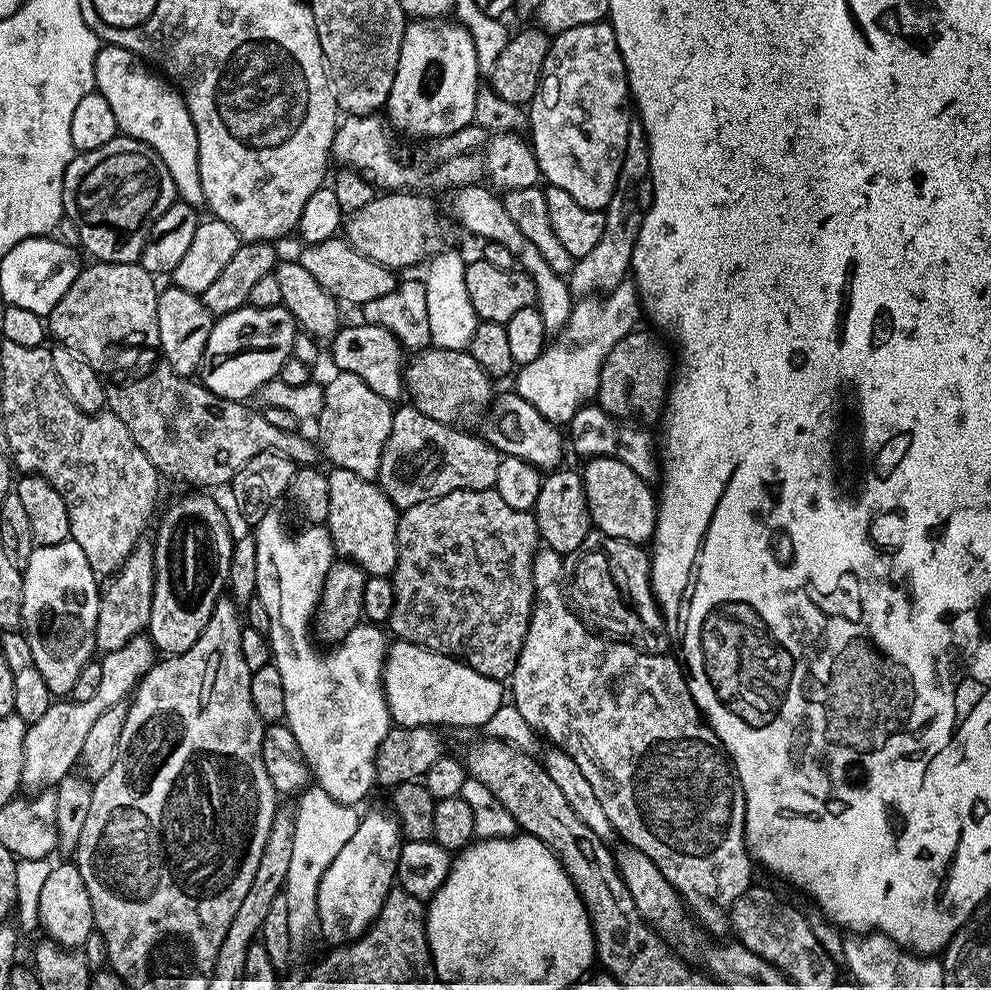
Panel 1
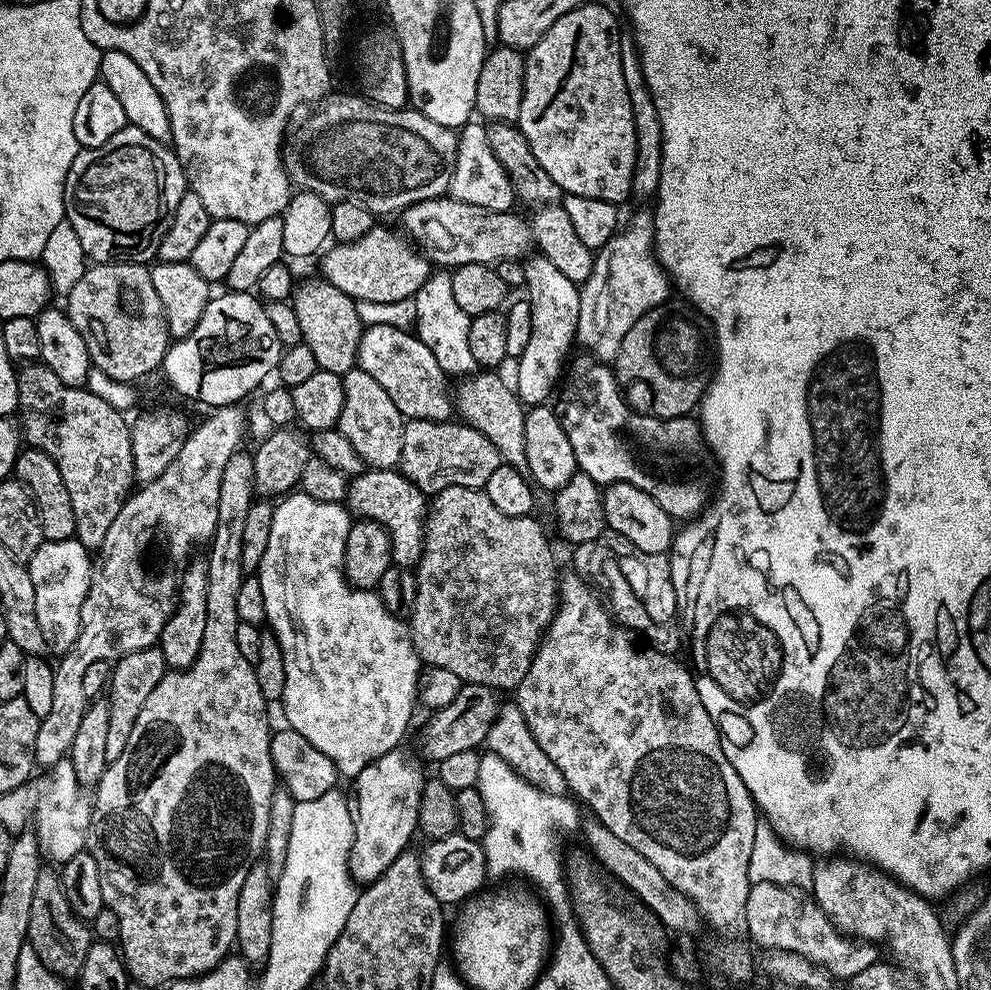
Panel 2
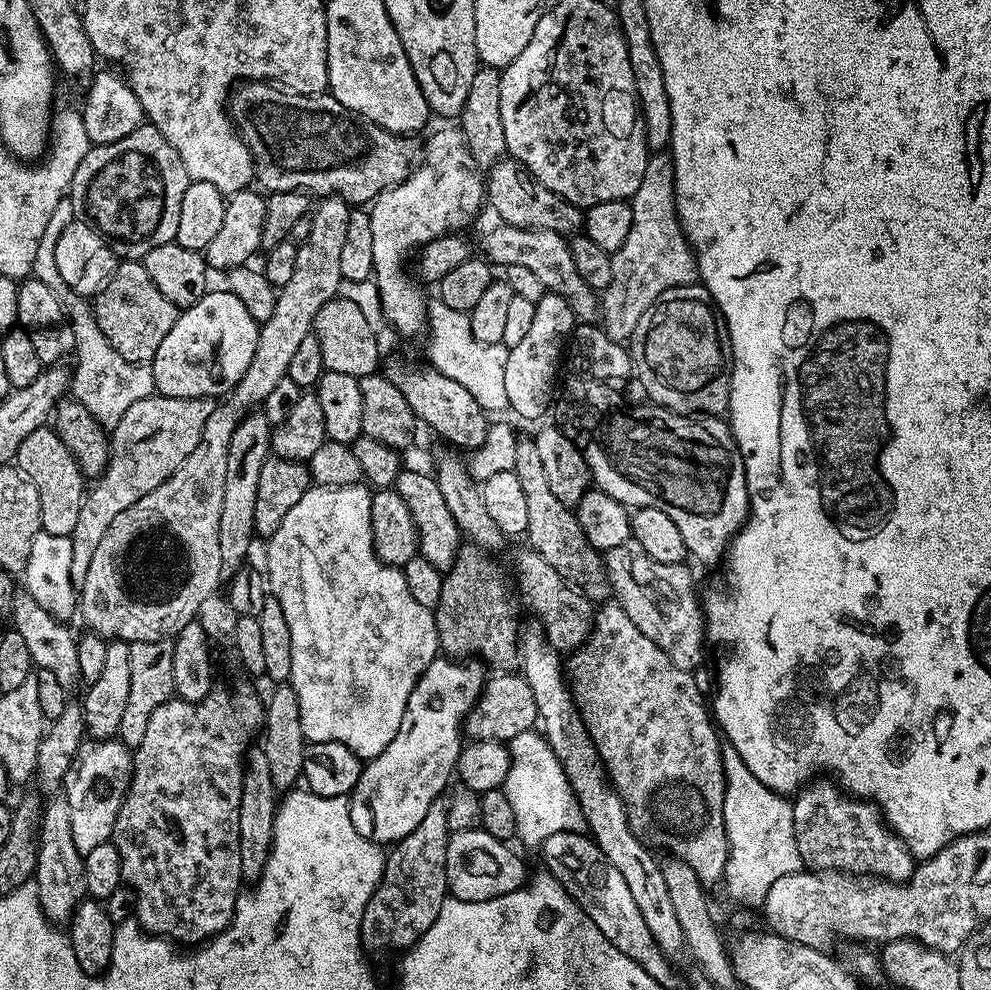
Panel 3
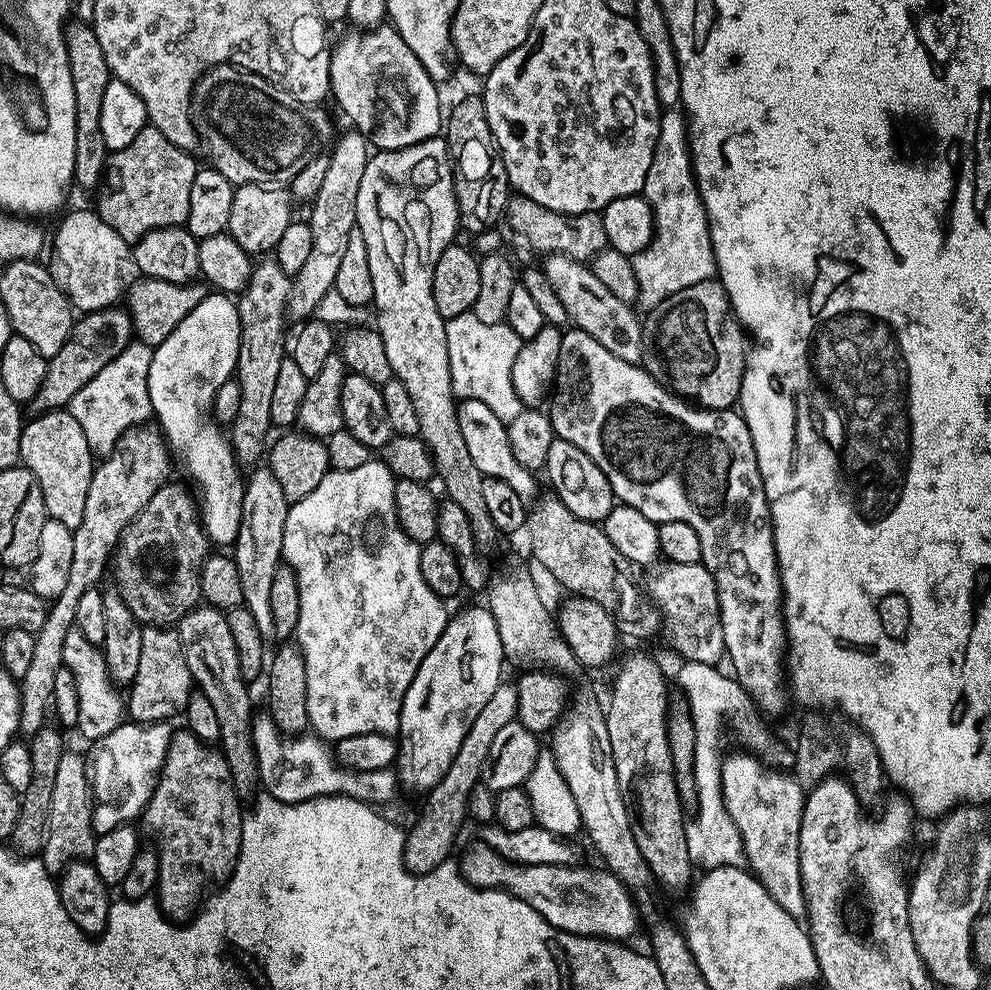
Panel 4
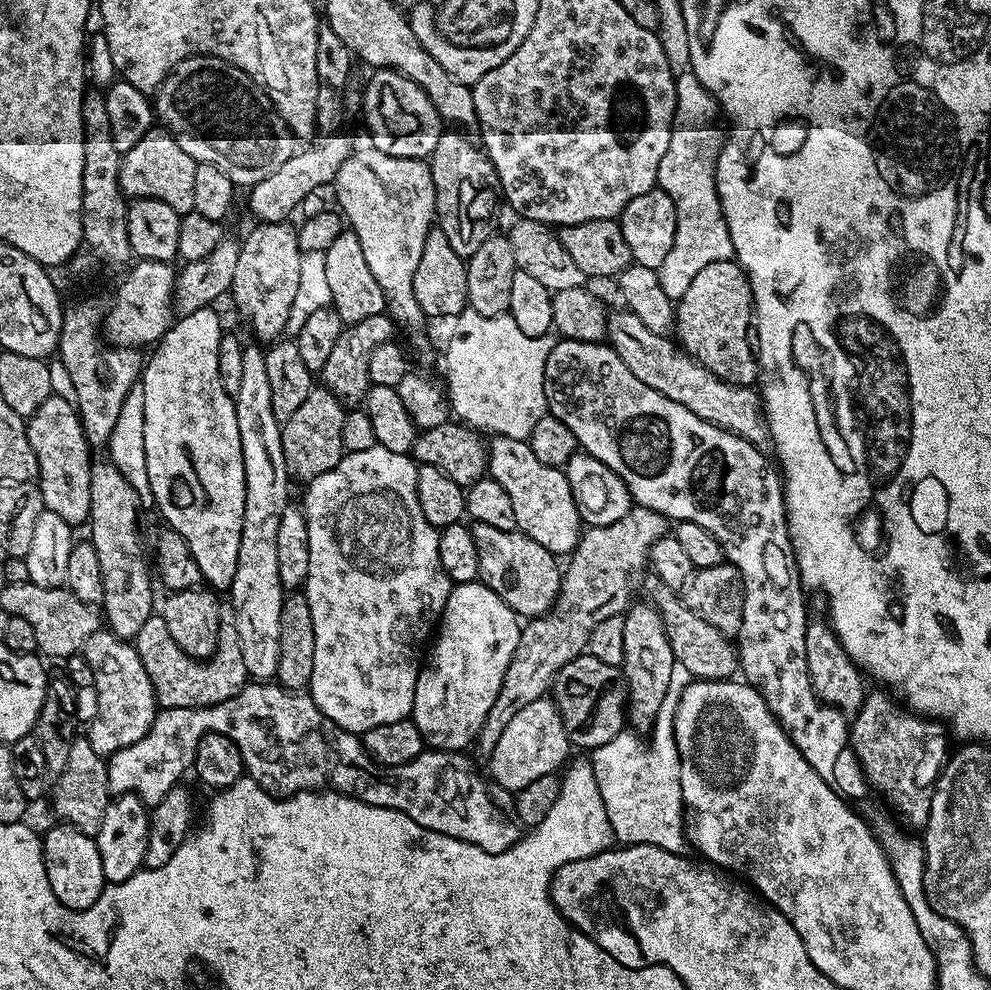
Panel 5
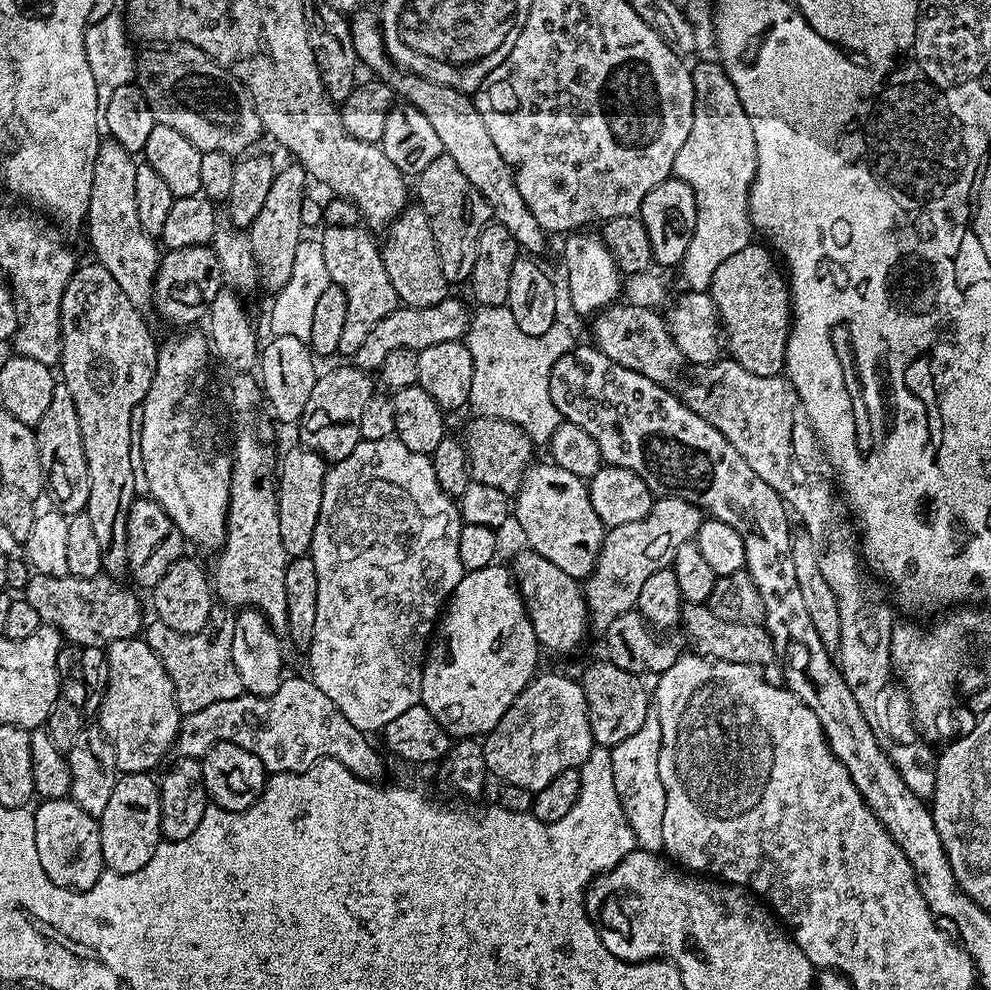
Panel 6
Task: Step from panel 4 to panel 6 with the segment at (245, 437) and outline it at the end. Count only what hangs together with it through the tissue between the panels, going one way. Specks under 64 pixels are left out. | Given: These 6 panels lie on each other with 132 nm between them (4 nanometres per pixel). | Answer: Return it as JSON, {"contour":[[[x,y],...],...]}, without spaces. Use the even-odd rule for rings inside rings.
{"contour":[[[291,163],[277,171],[274,186],[270,186],[270,194],[262,210],[258,210],[258,218],[254,218],[250,225],[256,267],[262,273],[263,287],[271,290],[279,290],[286,286],[286,282],[290,282],[290,270],[294,270],[294,254],[298,254],[302,239],[300,227],[304,224],[304,191],[310,185],[310,177],[304,171],[303,164]]]}

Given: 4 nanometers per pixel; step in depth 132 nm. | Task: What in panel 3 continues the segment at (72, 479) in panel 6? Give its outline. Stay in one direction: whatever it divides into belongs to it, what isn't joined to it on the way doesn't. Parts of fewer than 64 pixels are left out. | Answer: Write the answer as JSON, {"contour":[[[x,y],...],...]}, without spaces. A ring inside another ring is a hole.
{"contour":[[[45,426],[34,430],[34,434],[29,434],[23,440],[22,446],[18,446],[14,464],[27,474],[30,482],[34,482],[35,488],[38,489],[42,531],[46,534],[71,536],[78,522],[78,510],[82,510],[82,502],[86,495],[86,477],[55,427]]]}

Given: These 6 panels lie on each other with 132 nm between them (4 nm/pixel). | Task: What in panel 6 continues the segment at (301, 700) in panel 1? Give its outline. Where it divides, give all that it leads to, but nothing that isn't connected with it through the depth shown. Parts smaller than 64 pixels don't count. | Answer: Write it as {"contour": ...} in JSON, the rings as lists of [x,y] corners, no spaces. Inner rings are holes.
{"contour":[[[398,439],[378,442],[361,440],[354,450],[350,450],[350,454],[346,454],[346,458],[335,461],[329,467],[324,479],[322,514],[318,514],[318,526],[314,526],[314,542],[310,553],[314,568],[318,570],[318,619],[314,622],[314,638],[306,650],[306,656],[308,668],[312,671],[309,672],[310,678],[318,690],[322,690],[322,694],[326,694],[326,698],[330,698],[330,702],[334,702],[334,706],[346,714],[350,726],[362,733],[379,733],[393,718],[398,718],[398,714],[420,703],[424,661],[438,624],[437,617],[443,613],[453,590],[465,573],[462,558],[458,554],[461,523],[460,505],[453,497],[446,495],[442,486],[438,486],[431,455],[423,456],[414,450],[406,450],[406,446],[402,446]]]}

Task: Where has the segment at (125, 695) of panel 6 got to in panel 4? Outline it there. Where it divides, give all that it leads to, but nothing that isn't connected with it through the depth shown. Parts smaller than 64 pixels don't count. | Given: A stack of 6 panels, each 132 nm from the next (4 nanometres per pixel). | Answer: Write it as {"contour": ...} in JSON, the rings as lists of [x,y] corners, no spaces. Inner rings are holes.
{"contour":[[[75,626],[69,628],[64,639],[62,665],[70,670],[70,674],[74,674],[74,686],[78,686],[78,722],[75,731],[81,732],[86,738],[85,741],[102,738],[110,734],[110,730],[125,723],[126,700],[106,670],[103,651]]]}

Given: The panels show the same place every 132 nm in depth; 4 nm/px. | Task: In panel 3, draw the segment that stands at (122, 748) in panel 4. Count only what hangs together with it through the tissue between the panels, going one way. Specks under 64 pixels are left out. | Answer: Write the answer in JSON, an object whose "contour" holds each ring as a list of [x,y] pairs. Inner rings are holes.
{"contour":[[[119,739],[81,743],[62,785],[62,795],[70,808],[70,830],[74,830],[74,846],[78,846],[80,853],[89,852],[94,850],[94,846],[111,841],[114,822],[131,780],[132,752]]]}

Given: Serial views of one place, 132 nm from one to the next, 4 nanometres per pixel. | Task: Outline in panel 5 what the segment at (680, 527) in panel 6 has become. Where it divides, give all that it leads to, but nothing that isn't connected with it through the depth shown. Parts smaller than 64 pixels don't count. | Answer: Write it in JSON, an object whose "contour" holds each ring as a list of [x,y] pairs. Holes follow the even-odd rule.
{"contour":[[[633,506],[623,518],[618,518],[618,522],[588,528],[581,535],[575,550],[567,557],[568,565],[563,565],[560,592],[551,610],[529,619],[520,629],[514,658],[510,658],[506,678],[502,678],[502,690],[498,690],[498,698],[494,698],[494,706],[490,706],[490,714],[486,714],[486,722],[482,722],[482,730],[476,735],[474,749],[477,757],[491,757],[494,746],[498,746],[498,738],[502,738],[502,730],[510,726],[514,714],[530,706],[530,702],[545,699],[562,666],[585,655],[590,634],[594,634],[598,622],[621,615],[633,603],[632,583],[636,575],[638,580],[649,567],[653,546],[669,532],[667,516]]]}

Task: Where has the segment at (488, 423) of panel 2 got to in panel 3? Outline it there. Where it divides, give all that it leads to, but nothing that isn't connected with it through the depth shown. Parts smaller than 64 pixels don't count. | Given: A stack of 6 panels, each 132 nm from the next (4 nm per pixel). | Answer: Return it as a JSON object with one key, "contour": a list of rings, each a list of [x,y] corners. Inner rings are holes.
{"contour":[[[521,435],[518,439],[518,458],[514,470],[522,482],[522,491],[526,497],[528,514],[526,540],[532,543],[529,544],[531,551],[546,558],[546,562],[550,562],[550,566],[558,570],[560,577],[587,600],[607,601],[610,596],[610,585],[608,570],[604,566],[604,556],[597,552],[594,546],[590,546],[586,534],[582,534],[582,526],[578,526],[575,511],[558,502],[558,498],[554,498],[538,455],[538,446],[531,435]]]}

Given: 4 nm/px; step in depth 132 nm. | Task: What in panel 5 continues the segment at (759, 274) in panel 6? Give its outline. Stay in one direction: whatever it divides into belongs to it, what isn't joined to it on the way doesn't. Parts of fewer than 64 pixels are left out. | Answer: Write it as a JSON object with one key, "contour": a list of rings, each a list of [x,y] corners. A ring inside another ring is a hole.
{"contour":[[[731,259],[710,262],[710,266],[698,270],[698,274],[694,274],[694,282],[690,282],[690,290],[682,294],[674,312],[682,312],[682,316],[688,312],[692,314],[694,302],[700,302],[700,342],[678,342],[679,347],[720,380],[728,384],[755,385],[758,380],[758,356],[753,341],[752,344],[748,341],[748,332],[750,336],[754,324],[754,305],[752,287],[748,285],[748,276],[743,268]]]}

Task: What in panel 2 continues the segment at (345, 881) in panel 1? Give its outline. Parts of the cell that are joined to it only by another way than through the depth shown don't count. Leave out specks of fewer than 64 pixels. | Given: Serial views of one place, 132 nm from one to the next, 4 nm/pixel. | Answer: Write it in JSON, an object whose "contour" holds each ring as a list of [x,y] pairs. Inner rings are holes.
{"contour":[[[404,751],[387,752],[382,758],[370,762],[366,770],[362,770],[354,777],[356,800],[354,796],[352,821],[356,827],[356,833],[348,859],[348,869],[357,885],[367,886],[373,880],[377,880],[386,870],[386,866],[390,866],[390,862],[394,862],[394,858],[398,858],[398,854],[405,852],[411,845],[408,843],[411,842],[412,835],[417,835],[420,822],[420,799],[424,797],[426,773],[420,769],[421,761],[419,759],[416,761],[410,753]]]}

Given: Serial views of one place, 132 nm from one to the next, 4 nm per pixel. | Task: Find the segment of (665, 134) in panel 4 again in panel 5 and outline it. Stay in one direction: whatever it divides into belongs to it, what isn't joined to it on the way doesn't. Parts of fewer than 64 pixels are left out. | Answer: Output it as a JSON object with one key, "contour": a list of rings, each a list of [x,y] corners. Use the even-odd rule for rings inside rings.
{"contour":[[[692,71],[679,73],[670,146],[662,154],[656,175],[658,187],[674,202],[676,211],[674,246],[670,246],[670,254],[666,254],[666,262],[658,270],[662,290],[674,302],[679,302],[682,294],[690,290],[698,270],[710,266],[710,262],[731,260],[734,256],[730,230],[716,193],[716,163],[726,135],[725,129],[720,129],[720,120],[722,124],[722,109],[712,92],[698,82]]]}

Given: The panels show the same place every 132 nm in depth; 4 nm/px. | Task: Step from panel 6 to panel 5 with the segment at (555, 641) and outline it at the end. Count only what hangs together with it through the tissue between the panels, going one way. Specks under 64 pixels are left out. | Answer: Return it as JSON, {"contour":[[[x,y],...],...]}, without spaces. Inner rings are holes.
{"contour":[[[473,523],[471,525],[474,534],[474,542],[478,546],[478,577],[479,583],[485,584],[506,606],[510,606],[512,611],[520,618],[535,618],[544,615],[552,608],[552,603],[556,600],[556,595],[560,592],[560,578],[562,575],[561,565],[556,565],[557,557],[550,550],[538,546],[534,538],[530,538],[524,532],[519,530],[507,532],[498,530],[495,526],[486,526],[485,524]]]}

